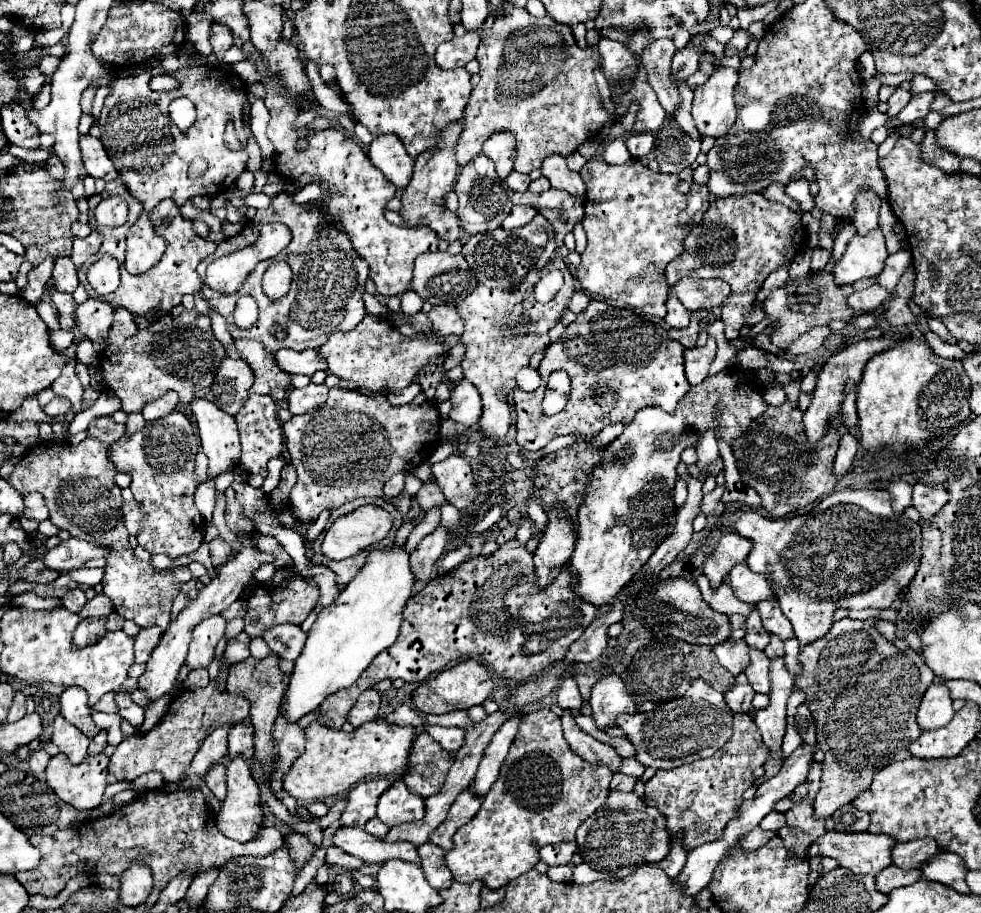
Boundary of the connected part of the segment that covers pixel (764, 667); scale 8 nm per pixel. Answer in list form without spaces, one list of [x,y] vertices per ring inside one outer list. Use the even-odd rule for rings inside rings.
[[[750,647],[748,655],[750,655],[750,663],[744,669],[744,673],[752,689],[756,693],[768,693],[768,661],[770,659],[764,655],[764,651],[758,651],[754,647]]]

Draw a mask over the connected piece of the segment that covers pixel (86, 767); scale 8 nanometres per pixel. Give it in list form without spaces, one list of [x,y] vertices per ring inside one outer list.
[[[58,753],[50,759],[46,767],[46,783],[48,787],[68,805],[74,805],[76,809],[94,809],[102,803],[102,793],[108,785],[108,757],[104,753],[98,755],[88,755],[80,765],[72,765],[64,753]]]

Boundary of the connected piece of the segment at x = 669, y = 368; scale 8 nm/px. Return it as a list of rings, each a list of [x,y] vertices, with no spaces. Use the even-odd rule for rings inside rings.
[[[590,301],[590,305],[578,313],[576,321],[566,327],[562,337],[548,345],[538,367],[542,385],[532,393],[512,393],[518,427],[516,443],[528,451],[538,451],[558,435],[574,433],[594,437],[608,423],[628,423],[642,407],[660,407],[666,413],[674,413],[690,389],[684,377],[682,353],[682,343],[668,339],[668,331],[662,325],[630,309],[616,309],[606,301]],[[558,369],[568,371],[572,393],[558,417],[546,417],[540,411],[540,401],[548,375]]]

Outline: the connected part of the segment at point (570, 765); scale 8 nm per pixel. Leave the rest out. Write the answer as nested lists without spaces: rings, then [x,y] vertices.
[[[546,707],[526,715],[526,721],[524,725],[520,725],[516,741],[512,743],[512,749],[504,759],[500,777],[486,793],[480,811],[452,837],[454,845],[446,853],[446,865],[450,867],[454,879],[460,883],[472,883],[476,879],[482,879],[490,889],[508,885],[508,881],[530,871],[540,861],[540,847],[550,843],[574,841],[574,833],[580,823],[606,803],[610,793],[610,781],[612,771],[606,765],[592,765],[580,755],[572,753],[570,745],[562,737],[558,715],[554,715]]]

